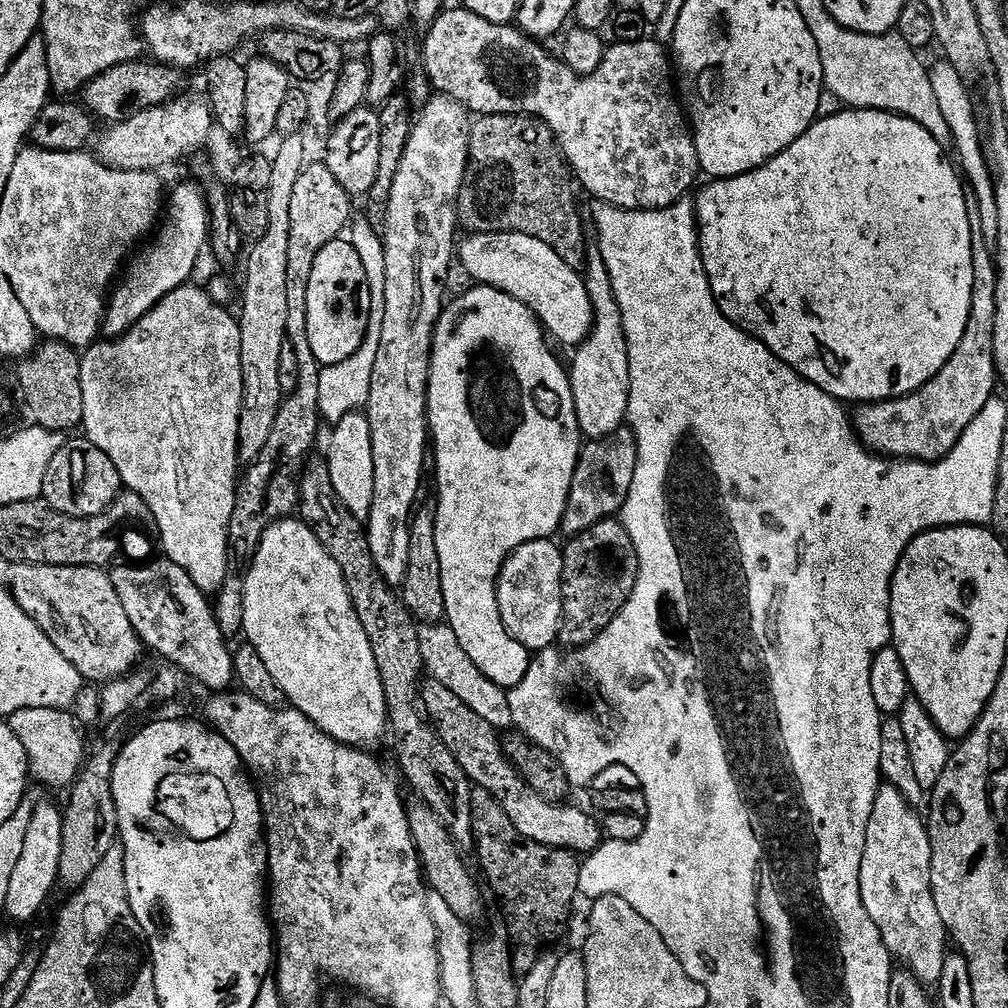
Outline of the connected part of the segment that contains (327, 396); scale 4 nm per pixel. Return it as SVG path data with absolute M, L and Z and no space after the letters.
M367 218L353 219L350 224L350 242L362 258L362 270L366 270L366 282L370 286L370 314L366 338L358 350L346 362L321 367L318 378L318 406L321 417L336 425L346 414L361 411L370 398L370 378L374 374L374 362L378 359L378 342L382 342L382 318L386 318L386 250L384 237Z

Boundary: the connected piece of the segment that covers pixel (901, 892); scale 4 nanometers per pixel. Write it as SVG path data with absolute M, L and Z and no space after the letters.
M888 782L881 783L878 794L874 798L874 810L870 814L870 826L866 826L866 850L862 854L862 904L866 906L866 914L874 918L874 926L878 926L882 942L886 946L893 961L900 960L905 969L924 986L935 986L942 978L942 966L945 956L950 952L950 937L942 918L938 918L938 906L934 906L932 883L930 882L930 866L932 851L928 826L923 815L920 816L908 805L908 800Z

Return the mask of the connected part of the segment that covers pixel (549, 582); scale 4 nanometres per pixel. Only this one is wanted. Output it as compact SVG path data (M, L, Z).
M549 538L518 546L518 550L511 552L507 562L502 566L496 583L498 610L502 614L502 622L506 630L515 640L522 642L522 646L526 646L532 654L551 649L559 641L560 628L564 625L564 603L562 602L564 554L561 545L559 543L556 545L556 542L555 539Z

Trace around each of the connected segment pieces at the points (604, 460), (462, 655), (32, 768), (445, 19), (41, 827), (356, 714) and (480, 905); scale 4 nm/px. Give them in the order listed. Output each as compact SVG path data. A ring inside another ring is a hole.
M627 426L601 440L588 440L580 449L580 461L574 470L574 482L560 532L571 538L582 530L590 530L590 526L598 522L613 519L628 503L630 482L636 480L634 466L637 460L636 439Z
M447 622L438 624L420 624L420 633L418 634L418 646L422 646L422 662L424 671L431 679L442 682L446 690L455 694L461 702L466 702L482 722L490 722L490 726L497 730L503 728L511 729L513 727L512 711L508 705L508 693L505 689L499 688L478 666L474 666L473 660L462 650L458 643L458 638L454 630Z
M27 707L8 717L11 730L26 750L29 777L50 788L67 789L75 780L86 759L83 731L75 715L67 709L51 710L45 707Z
M462 6L451 8L449 7L447 11L431 21L429 28L432 29L429 30L428 37L424 40L424 64L422 64L422 68L428 73L428 81L432 83L433 89L439 95L449 96L452 100L459 102L469 113L480 116L531 116L540 119L556 136L556 141L560 143L560 153L567 160L569 169L574 173L579 187L581 184L593 196L593 201L610 204L613 208L624 208L628 212L649 212L659 208L668 208L674 202L683 200L689 195L688 191L691 190L696 176L701 175L696 137L686 119L685 109L678 103L678 92L674 87L674 68L670 63L670 56L665 45L663 48L662 45L655 44L652 38L645 38L629 44L613 43L604 53L602 66L598 66L598 70L594 70L594 74L579 77L564 65L563 59L556 57L555 60L544 49L547 47L543 43L533 42L520 31L519 27L512 24L491 24L486 22L486 18L478 18L478 14L474 14Z
M37 803L34 814L30 814L30 827L22 845L22 855L18 857L18 866L10 878L10 890L6 890L6 906L3 915L28 924L48 904L52 891L58 888L60 863L62 862L62 826L64 814L52 804Z
M299 518L277 520L268 527L266 534L262 534L262 542L258 546L255 556L247 565L244 576L244 627L242 632L245 637L248 635L247 643L262 658L262 662L270 670L271 677L285 695L287 703L302 714L306 714L306 718L310 718L310 722L314 722L314 726L318 726L318 730L322 730L340 744L347 744L349 748L361 750L375 749L375 744L383 736L386 736L390 728L388 703L384 697L382 678L378 674L378 662L374 662L374 650L370 646L370 638L366 638L366 630L362 630L362 622L358 622L358 614L350 602L350 590L346 590L346 582L342 578L342 570L338 570L338 562L334 562L334 558L330 558L330 554L326 554L326 546L322 546L322 542L318 542L312 527L305 524L303 520Z
M423 802L407 805L410 834L416 843L416 852L420 856L420 866L424 869L424 879L431 891L442 894L442 899L450 905L450 910L458 914L465 922L473 922L484 912L484 900L476 889L476 880L468 873L464 865L461 849L452 840L452 836L440 819Z

